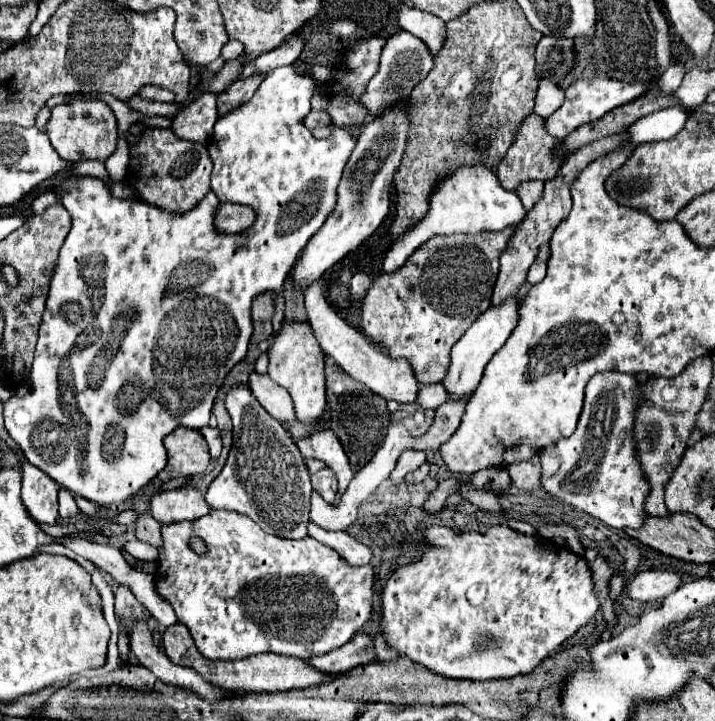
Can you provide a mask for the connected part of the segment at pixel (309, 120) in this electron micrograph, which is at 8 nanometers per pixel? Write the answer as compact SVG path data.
M311 111L307 117L305 117L305 125L309 129L317 129L317 127L331 127L333 121L329 119L329 113L327 111Z

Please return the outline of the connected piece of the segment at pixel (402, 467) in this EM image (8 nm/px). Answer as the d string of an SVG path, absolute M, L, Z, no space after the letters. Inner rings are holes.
M407 449L401 453L401 457L397 459L395 469L391 471L391 479L395 483L403 481L403 477L411 471L415 471L419 465L425 463L425 451L417 451L417 449Z

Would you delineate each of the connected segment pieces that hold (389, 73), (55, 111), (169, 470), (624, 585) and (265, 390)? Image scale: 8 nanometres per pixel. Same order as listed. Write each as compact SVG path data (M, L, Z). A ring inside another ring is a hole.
M399 31L393 37L385 39L385 47L381 53L381 63L377 69L377 75L369 81L369 87L365 89L365 95L361 95L361 103L365 103L365 109L369 111L369 117L383 115L389 107L397 105L397 101L407 99L413 91L413 87L425 79L425 75L433 69L433 55L429 47L415 35L407 31Z
M73 93L69 103L57 105L51 109L51 119L47 123L47 135L51 145L65 161L101 161L105 163L107 157L117 147L117 119L111 107L99 97L87 97L83 93Z
M179 425L179 431L173 431L163 441L167 449L167 465L157 475L163 483L173 477L191 477L203 473L209 465L209 451L205 437L197 429L187 429Z
M641 571L629 579L623 575L613 575L609 579L609 597L611 601L615 601L617 597L625 595L635 601L655 603L673 593L679 585L681 585L679 575L669 571Z
M251 373L249 375L249 387L255 395L255 399L261 403L261 407L275 417L277 421L293 421L295 419L295 409L291 395L277 383L273 383L267 375Z

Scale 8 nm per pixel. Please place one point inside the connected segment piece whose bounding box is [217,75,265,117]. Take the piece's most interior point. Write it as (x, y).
(240, 91)

